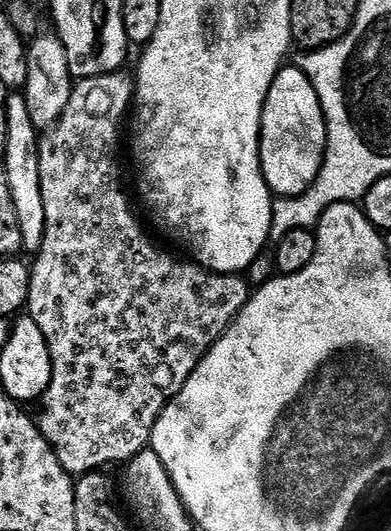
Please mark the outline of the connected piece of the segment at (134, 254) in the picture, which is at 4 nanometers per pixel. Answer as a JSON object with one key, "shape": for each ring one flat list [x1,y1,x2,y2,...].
{"shape":[[128,71,108,72,102,76,92,76,86,80,77,80,72,85,70,101,58,121,40,137,39,151,39,182,43,190,43,214,45,215,45,229,41,248,35,254,37,261,32,261,31,290,27,314,43,330,43,338,47,338,47,350,51,354,51,386,42,394,39,407,41,413,36,413,37,427,43,438,53,448,59,458,63,470,67,470,74,477,80,478,87,472,105,470,108,464,124,465,134,456,146,451,153,438,153,427,159,414,179,394,181,387,187,382,189,375,199,366,199,362,211,350,211,346,233,324,233,319,243,310,249,300,251,287,245,281,246,277,231,272,210,272,202,268,192,259,176,260,169,252,164,252,151,237,145,233,143,225,137,221,133,208,129,205,129,196,121,185,121,168,117,165,117,147,121,144,121,123,126,123,127,113,130,111,135,95,135,80]]}

